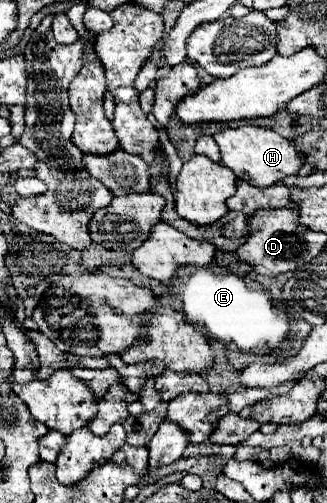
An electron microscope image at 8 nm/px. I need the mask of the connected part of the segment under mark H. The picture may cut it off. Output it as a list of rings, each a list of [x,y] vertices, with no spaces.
[[[257,126],[225,128],[217,134],[213,134],[213,138],[221,148],[221,156],[223,156],[221,162],[227,168],[231,168],[237,178],[241,178],[253,186],[259,186],[259,188],[267,188],[271,184],[283,180],[285,176],[299,174],[299,170],[305,162],[303,152],[297,152],[289,140],[285,140],[283,136],[279,136],[277,132],[273,132],[269,128],[257,128]]]

